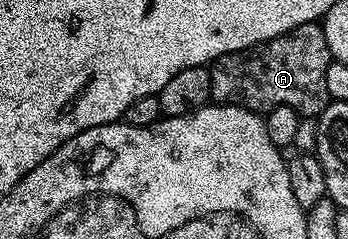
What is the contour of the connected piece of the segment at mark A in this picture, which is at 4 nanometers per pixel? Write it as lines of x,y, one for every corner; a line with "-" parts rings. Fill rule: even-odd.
320,24
300,25
270,41
243,51
228,53
208,66
211,98
219,105
238,105
261,115
275,107
291,107
302,118
316,118
331,98
327,91
327,67
331,54

